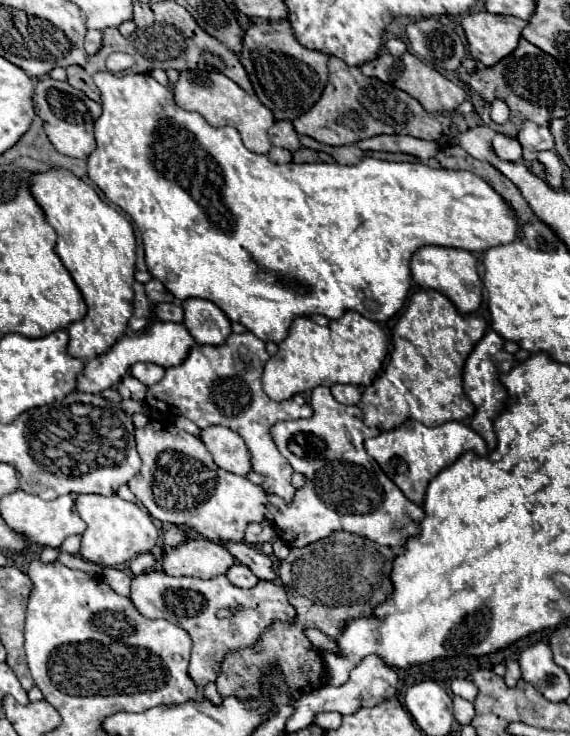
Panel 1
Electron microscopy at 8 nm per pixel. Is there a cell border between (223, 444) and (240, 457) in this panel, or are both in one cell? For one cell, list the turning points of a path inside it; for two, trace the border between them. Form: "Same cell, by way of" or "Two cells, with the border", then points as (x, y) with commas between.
Same cell, by way of (223, 457)

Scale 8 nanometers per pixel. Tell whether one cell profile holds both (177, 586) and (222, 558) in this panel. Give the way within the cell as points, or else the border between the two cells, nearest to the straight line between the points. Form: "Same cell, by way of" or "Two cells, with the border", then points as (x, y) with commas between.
Two cells, with the border (158, 568), (170, 576), (189, 576), (206, 580), (217, 577), (217, 575), (226, 574)

